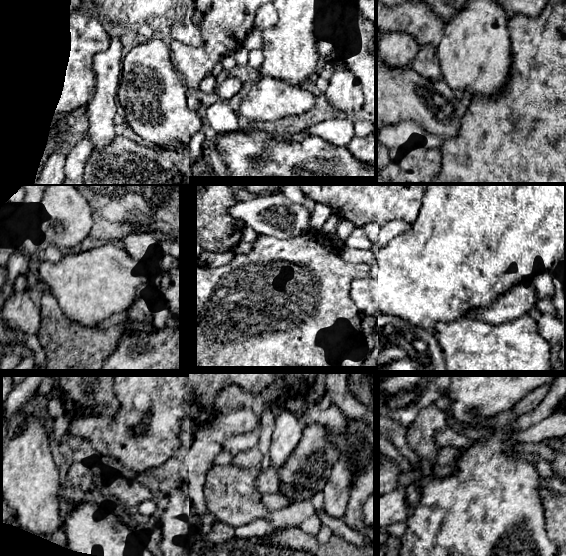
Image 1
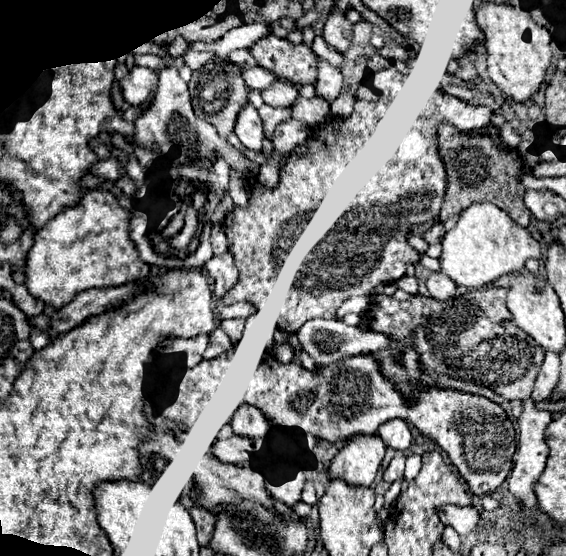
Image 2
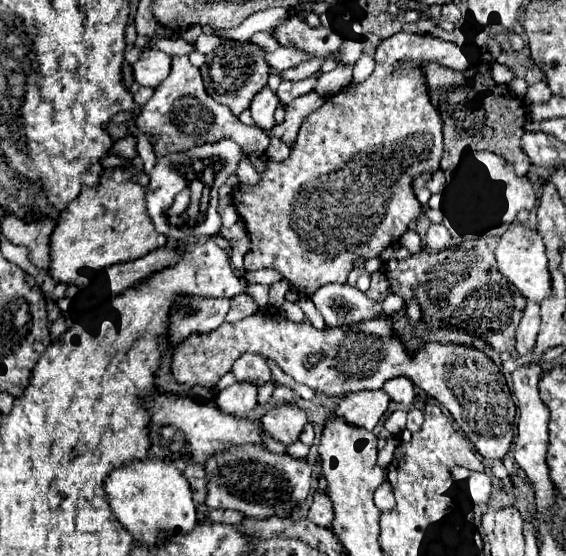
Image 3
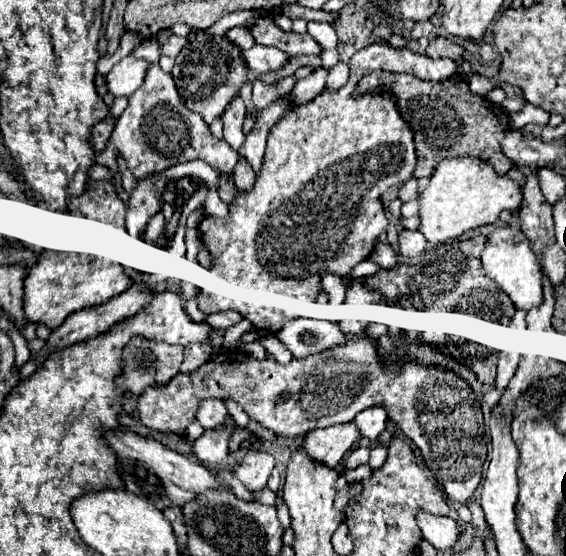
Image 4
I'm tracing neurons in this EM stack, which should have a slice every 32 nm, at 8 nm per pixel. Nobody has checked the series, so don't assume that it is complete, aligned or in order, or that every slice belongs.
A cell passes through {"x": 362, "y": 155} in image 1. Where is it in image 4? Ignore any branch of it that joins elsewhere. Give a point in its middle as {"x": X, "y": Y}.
{"x": 214, "y": 413}

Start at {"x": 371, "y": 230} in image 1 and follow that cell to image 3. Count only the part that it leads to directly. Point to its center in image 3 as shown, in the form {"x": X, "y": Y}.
{"x": 243, "y": 306}

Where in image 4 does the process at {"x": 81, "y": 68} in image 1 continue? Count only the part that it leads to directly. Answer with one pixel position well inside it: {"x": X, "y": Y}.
{"x": 555, "y": 515}

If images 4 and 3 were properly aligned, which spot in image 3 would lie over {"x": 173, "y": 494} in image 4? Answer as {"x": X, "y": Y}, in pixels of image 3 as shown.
{"x": 193, "y": 447}

